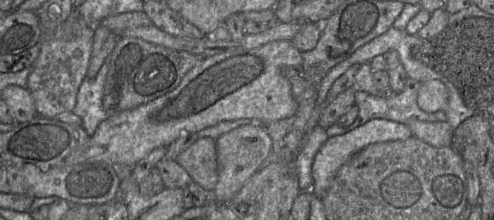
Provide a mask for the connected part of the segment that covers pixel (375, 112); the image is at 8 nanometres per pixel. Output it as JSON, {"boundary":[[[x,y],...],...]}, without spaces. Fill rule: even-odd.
{"boundary":[[[407,76],[403,91],[385,98],[356,90],[355,105],[358,107],[356,119],[347,127],[335,123],[327,128],[328,138],[350,132],[372,119],[386,119],[402,124],[407,124],[413,119],[426,122],[447,121],[447,116],[442,110],[428,113],[419,108],[417,95],[421,84],[421,82]]]}

